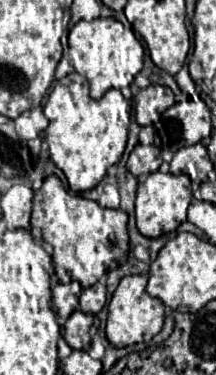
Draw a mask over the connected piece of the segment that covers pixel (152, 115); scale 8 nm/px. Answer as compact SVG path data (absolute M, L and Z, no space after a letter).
M150 85L134 97L133 107L138 125L153 125L166 109L174 105L174 93L164 85Z

